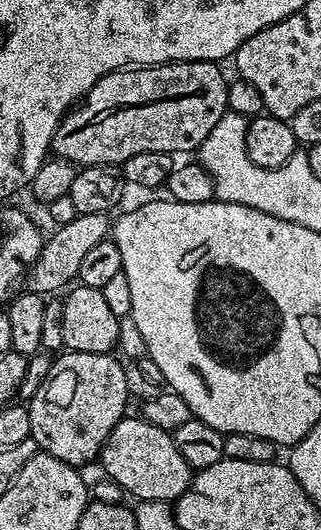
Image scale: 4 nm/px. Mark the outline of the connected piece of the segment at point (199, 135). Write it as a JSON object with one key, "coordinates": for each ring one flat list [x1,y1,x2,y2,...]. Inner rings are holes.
{"coordinates":[[176,60,174,64,165,64,165,70,155,74,157,78,191,78,193,92,167,92,167,106,157,104,153,108,147,108,147,116,109,116,105,122,95,122,99,116,99,94,91,94,91,102,87,102,91,108,85,108,83,112,75,114,73,118,67,118,67,122,61,122,63,130,55,130,51,152,54,157,62,160,70,160,81,168,90,168,93,164,106,166,120,166,127,158,135,154,143,154,150,150,156,152,189,152,200,148,203,138,211,134,215,122,223,118,229,103,227,102,227,90,229,89,227,78,221,72,220,63,211,60],[181,96,183,102,179,104,175,98],[125,120,143,122,145,126,125,126]]}

